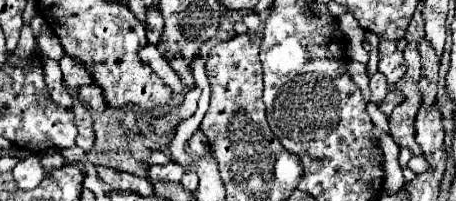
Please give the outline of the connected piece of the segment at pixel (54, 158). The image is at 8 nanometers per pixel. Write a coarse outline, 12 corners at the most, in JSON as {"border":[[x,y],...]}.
{"border":[[58,149],[42,155],[42,165],[48,173],[62,167],[66,161]]}

